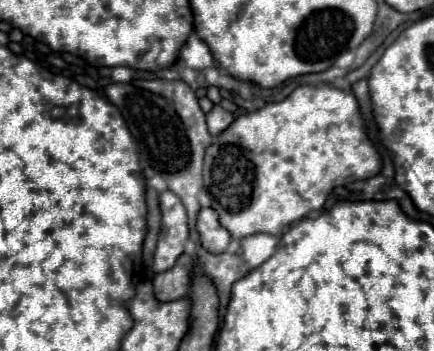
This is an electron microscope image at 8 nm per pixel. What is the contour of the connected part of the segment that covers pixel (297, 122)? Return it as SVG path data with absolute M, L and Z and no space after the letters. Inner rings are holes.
M300 85L296 87L286 99L278 101L278 103L266 103L262 109L258 111L252 111L252 113L244 113L240 117L234 119L234 123L224 129L220 135L216 135L212 139L212 145L206 149L206 159L204 159L204 187L208 189L210 197L212 197L212 209L218 211L220 215L220 225L226 227L230 231L232 237L248 237L248 235L254 235L254 233L272 233L272 235L282 235L284 227L288 227L290 223L306 217L312 209L320 209L328 197L328 193L334 189L334 185L340 181L340 179L368 179L372 175L378 175L382 169L382 159L378 155L378 149L374 147L374 143L370 141L368 133L366 133L366 123L364 123L364 117L360 113L360 105L354 97L352 91L342 91L334 85L318 85L318 87L312 87L312 85Z

